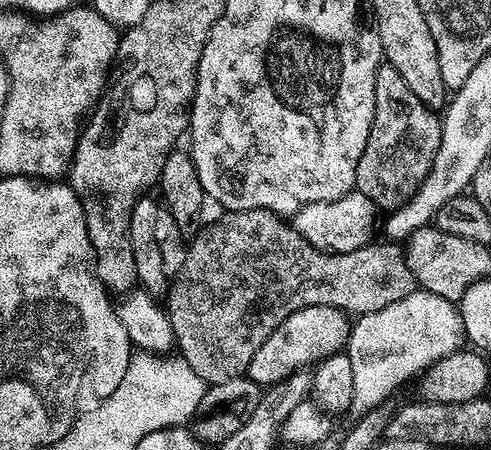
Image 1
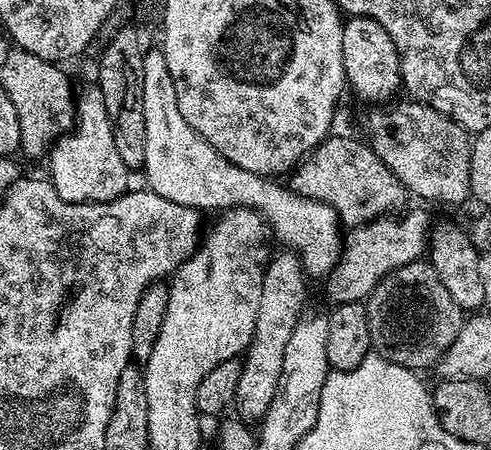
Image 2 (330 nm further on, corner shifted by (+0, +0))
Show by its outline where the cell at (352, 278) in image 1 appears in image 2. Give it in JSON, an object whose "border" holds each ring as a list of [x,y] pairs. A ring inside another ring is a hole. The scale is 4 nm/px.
{"border":[[[423,259],[410,262],[394,270],[386,278],[382,278],[372,291],[372,295],[368,297],[366,307],[375,355],[386,358],[403,368],[413,370],[428,368],[431,364],[432,367],[439,365],[442,354],[450,350],[450,342],[458,338],[466,319],[464,309],[458,306],[458,302],[454,302],[454,298],[450,298],[446,286],[442,286],[442,278],[438,278],[434,266]]]}

